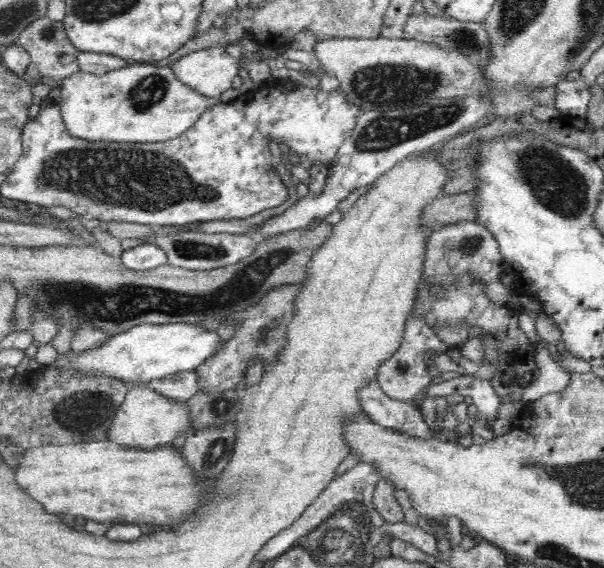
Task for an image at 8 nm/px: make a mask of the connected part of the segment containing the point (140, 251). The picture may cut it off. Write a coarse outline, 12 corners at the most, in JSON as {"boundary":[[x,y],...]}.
{"boundary":[[149,242],[124,250],[129,270],[153,270],[168,263],[167,253]]}

